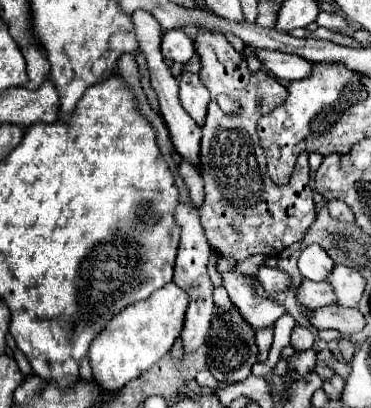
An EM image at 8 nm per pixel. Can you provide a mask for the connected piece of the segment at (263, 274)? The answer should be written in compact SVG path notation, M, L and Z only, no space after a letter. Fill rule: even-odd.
M261 267L257 273L257 279L261 281L265 293L273 293L273 291L283 291L289 289L289 277L285 273L281 273L275 267Z

